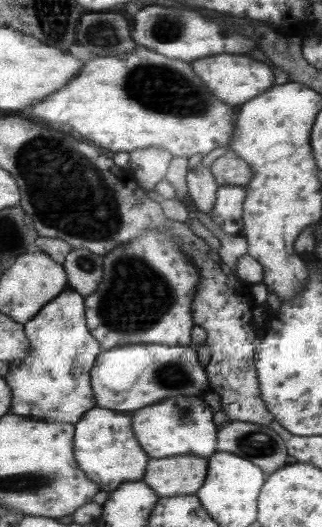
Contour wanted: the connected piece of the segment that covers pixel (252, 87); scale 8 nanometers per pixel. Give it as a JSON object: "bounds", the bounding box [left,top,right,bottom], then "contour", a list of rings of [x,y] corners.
{"bounds":[191,55,274,105],"contour":[[[214,55],[210,59],[198,59],[198,63],[191,63],[194,71],[198,71],[198,76],[206,79],[206,87],[210,87],[210,91],[214,91],[214,95],[218,95],[218,99],[222,99],[222,103],[230,103],[230,105],[240,105],[254,99],[258,93],[264,93],[268,87],[274,85],[274,73],[268,65],[248,59],[248,57],[240,57],[240,55]]]}

